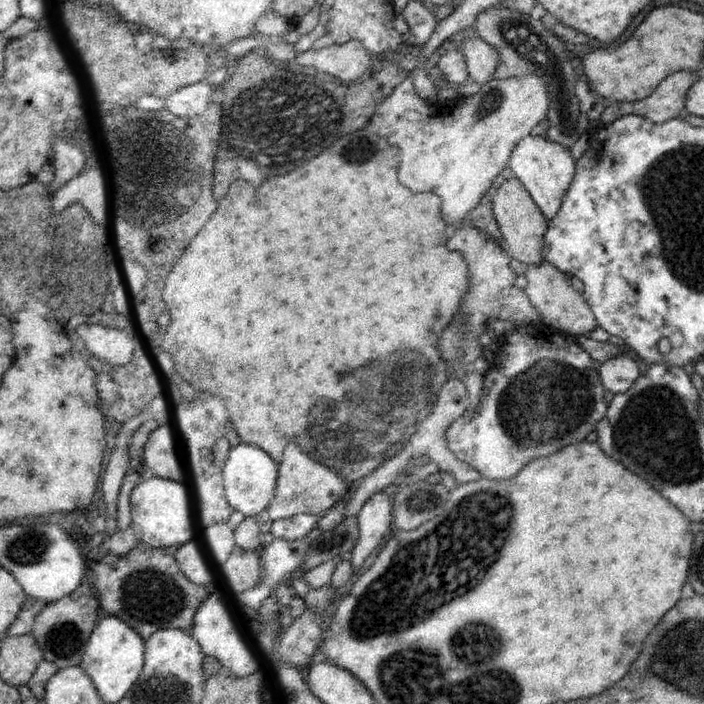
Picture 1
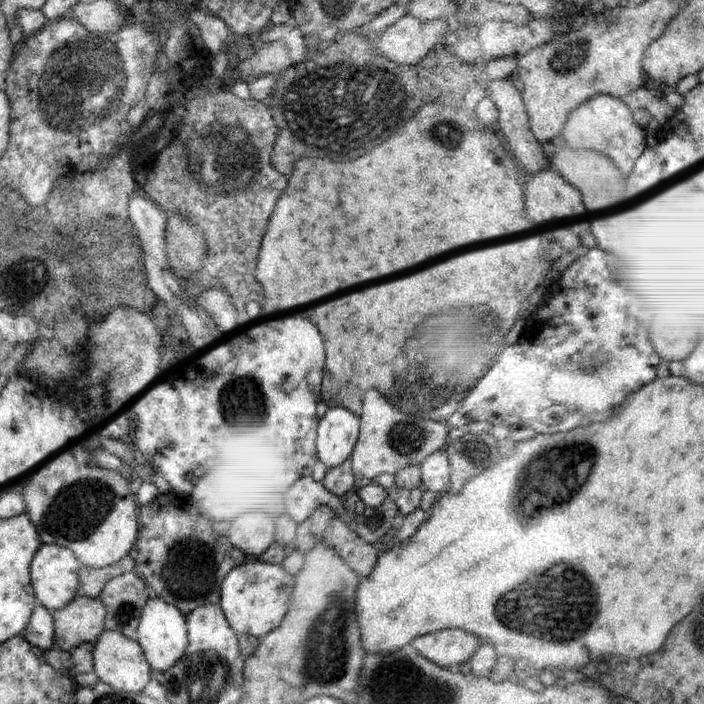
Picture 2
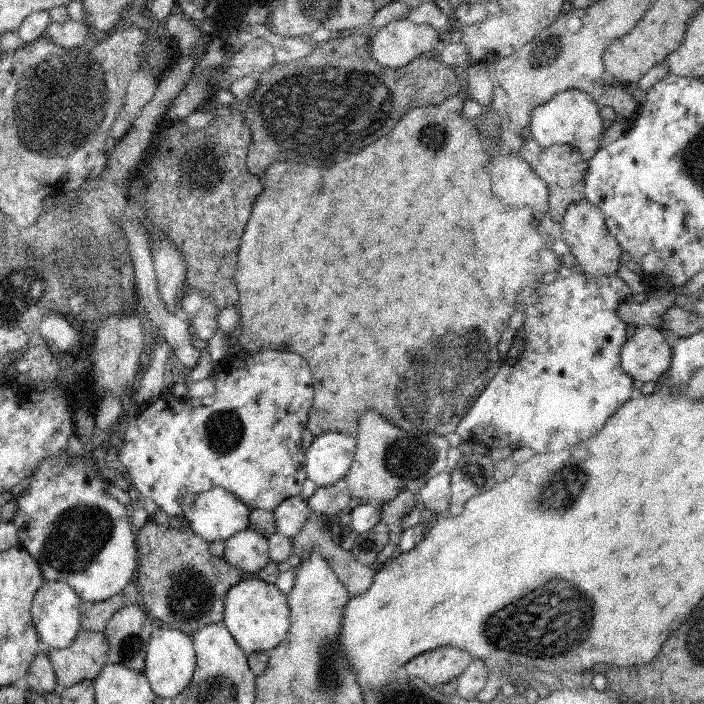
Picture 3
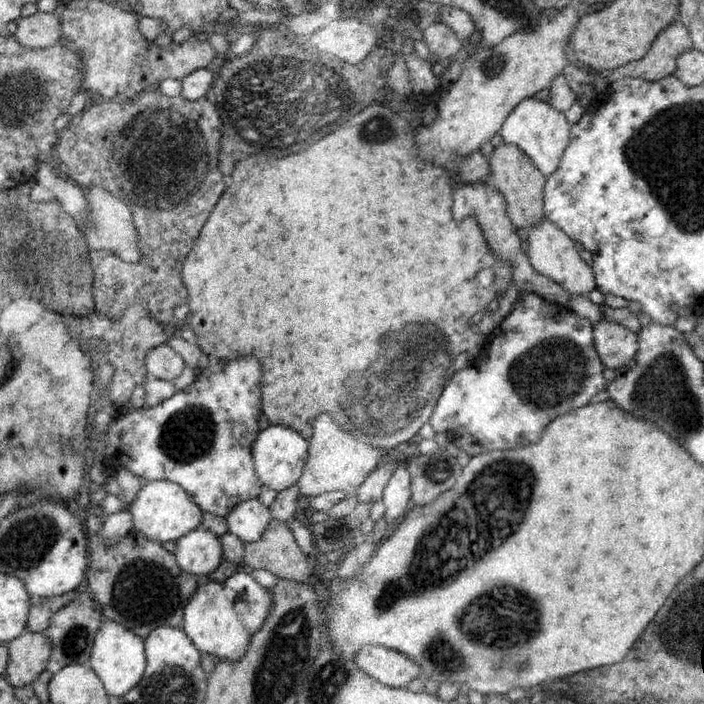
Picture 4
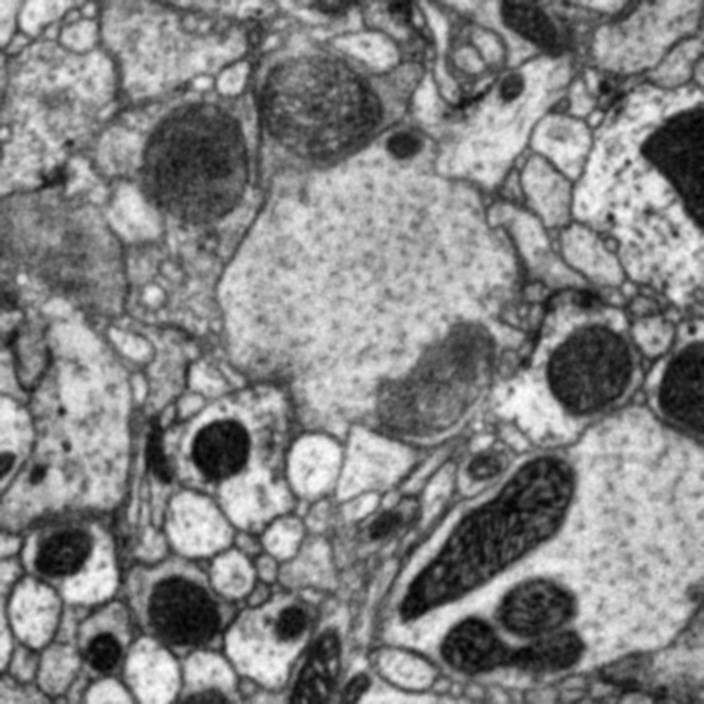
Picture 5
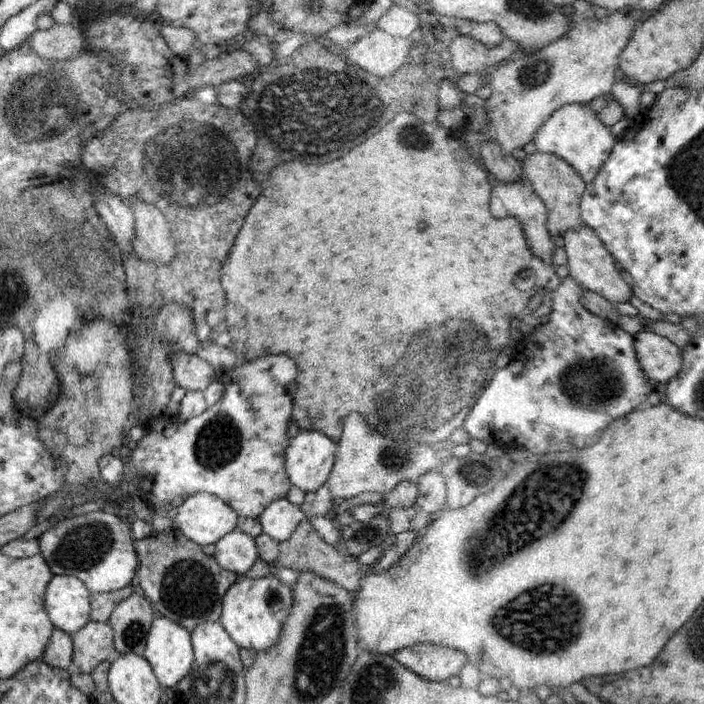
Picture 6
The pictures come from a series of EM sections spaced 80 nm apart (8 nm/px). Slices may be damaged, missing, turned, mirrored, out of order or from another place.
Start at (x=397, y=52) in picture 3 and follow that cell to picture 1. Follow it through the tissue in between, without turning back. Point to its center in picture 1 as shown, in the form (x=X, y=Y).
(x=348, y=60)

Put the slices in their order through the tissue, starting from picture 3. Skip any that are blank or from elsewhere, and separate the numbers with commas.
3, 2, 6, 4, 5, 1

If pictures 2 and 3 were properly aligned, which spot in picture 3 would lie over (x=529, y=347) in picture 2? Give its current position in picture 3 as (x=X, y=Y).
(x=517, y=369)

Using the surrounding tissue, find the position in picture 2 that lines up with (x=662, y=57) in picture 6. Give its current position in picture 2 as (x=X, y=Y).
(x=686, y=55)

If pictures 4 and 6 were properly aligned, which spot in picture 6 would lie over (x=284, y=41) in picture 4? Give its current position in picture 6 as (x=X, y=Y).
(x=316, y=52)

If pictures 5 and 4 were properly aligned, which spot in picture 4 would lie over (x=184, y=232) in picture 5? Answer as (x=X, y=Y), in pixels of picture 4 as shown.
(x=146, y=223)

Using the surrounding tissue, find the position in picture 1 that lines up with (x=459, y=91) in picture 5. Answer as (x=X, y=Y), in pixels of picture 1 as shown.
(x=439, y=97)

